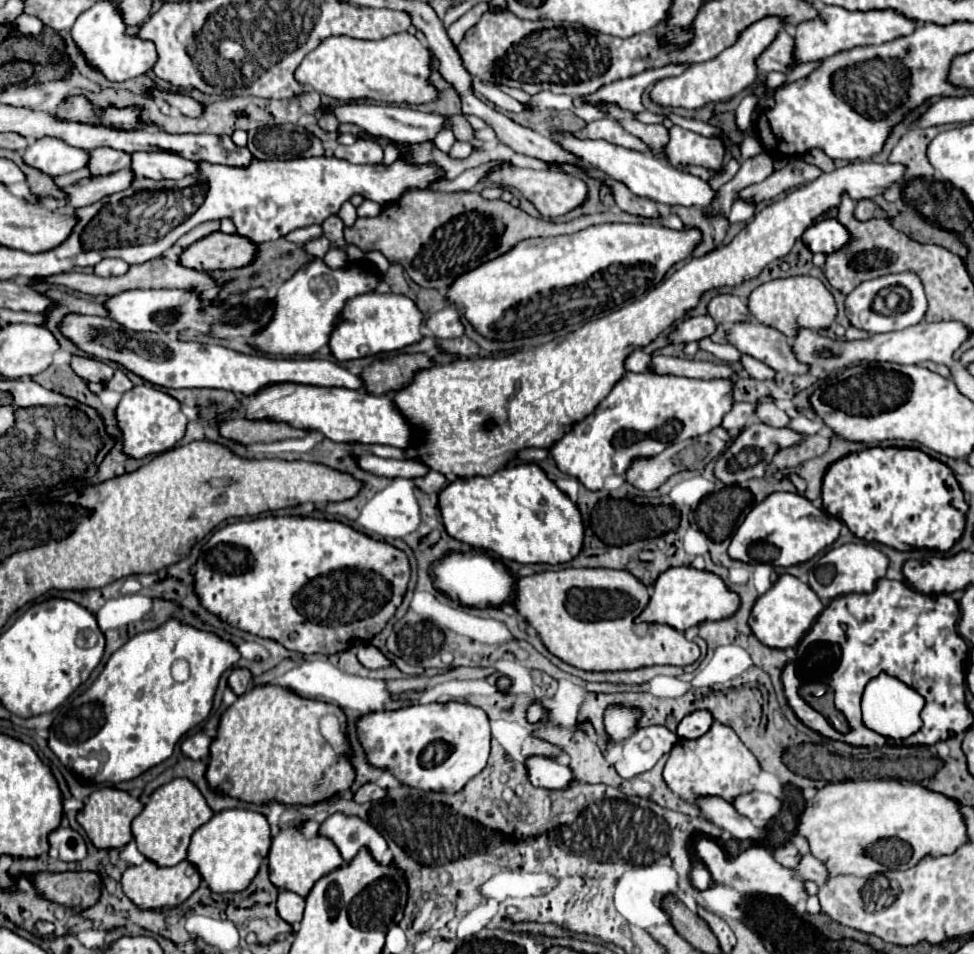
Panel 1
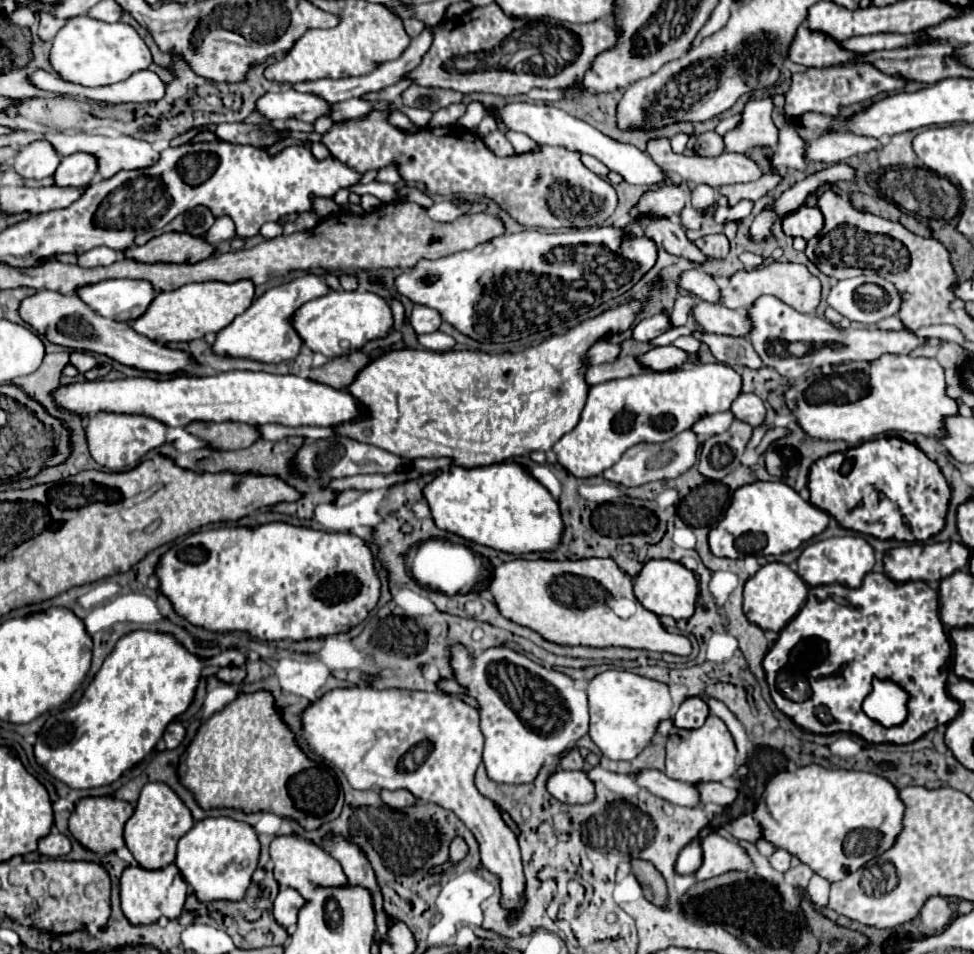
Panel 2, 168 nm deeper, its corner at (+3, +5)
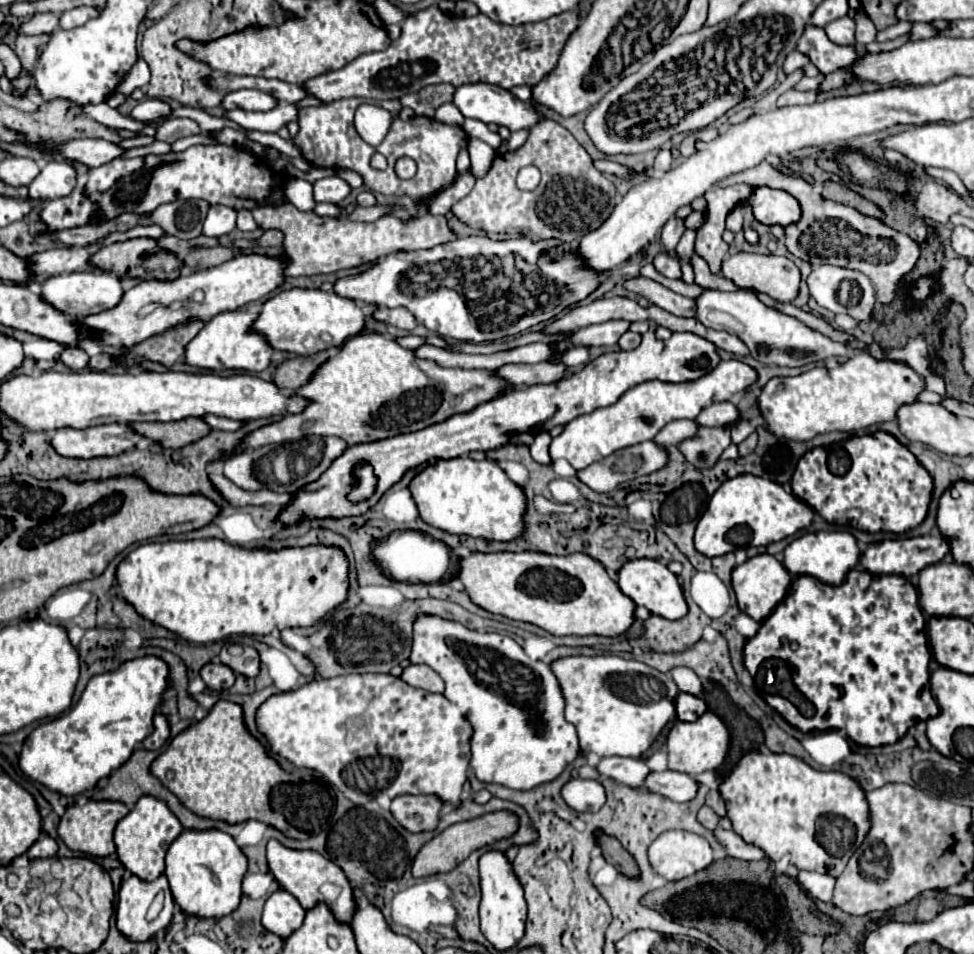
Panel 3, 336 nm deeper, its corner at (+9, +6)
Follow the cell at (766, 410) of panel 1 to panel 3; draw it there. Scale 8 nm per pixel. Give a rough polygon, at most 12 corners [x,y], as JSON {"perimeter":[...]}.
{"perimeter":[[731,402],[703,408],[695,422],[707,428],[731,426],[739,412]]}

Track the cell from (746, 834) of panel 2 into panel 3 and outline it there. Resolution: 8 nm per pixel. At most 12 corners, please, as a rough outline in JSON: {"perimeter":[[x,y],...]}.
{"perimeter":[[709,806],[697,814],[697,822],[713,830],[719,826],[717,816]]}

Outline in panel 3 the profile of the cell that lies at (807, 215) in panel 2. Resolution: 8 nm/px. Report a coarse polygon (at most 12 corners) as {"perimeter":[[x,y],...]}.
{"perimeter":[[757,186],[749,202],[767,226],[787,226],[801,216],[785,190]]}

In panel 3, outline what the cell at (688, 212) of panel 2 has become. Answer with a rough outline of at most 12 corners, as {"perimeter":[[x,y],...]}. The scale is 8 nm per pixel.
{"perimeter":[[671,218],[661,230],[663,252],[671,252],[685,232],[683,220]]}

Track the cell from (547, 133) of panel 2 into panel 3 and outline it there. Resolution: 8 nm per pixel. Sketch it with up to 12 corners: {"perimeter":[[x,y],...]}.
{"perimeter":[[485,82],[457,86],[465,118],[511,132],[541,120],[529,102]]}

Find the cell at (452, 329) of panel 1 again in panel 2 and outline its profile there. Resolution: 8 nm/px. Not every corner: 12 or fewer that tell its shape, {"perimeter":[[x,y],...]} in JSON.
{"perimeter":[[415,305],[409,321],[419,335],[435,333],[439,311]]}

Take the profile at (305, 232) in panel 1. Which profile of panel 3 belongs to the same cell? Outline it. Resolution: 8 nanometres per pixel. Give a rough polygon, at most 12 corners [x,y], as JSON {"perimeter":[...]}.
{"perimeter":[[249,210],[237,212],[239,230],[255,230],[257,222]]}

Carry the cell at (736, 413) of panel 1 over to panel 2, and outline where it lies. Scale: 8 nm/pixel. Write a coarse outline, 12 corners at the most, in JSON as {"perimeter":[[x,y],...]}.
{"perimeter":[[731,411],[707,415],[695,423],[699,437],[727,431],[735,421]]}

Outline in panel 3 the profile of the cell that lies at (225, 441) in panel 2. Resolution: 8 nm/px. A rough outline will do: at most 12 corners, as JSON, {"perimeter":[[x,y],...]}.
{"perimeter":[[201,418],[133,422],[129,428],[181,448],[209,434]]}

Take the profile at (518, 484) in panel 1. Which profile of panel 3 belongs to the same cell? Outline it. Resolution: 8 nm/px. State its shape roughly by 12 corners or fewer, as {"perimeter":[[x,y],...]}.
{"perimeter":[[435,460],[409,482],[421,520],[501,542],[527,504],[493,460]]}

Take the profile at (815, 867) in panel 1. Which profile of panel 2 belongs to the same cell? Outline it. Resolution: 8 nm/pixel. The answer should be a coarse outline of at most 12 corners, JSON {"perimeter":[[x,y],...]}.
{"perimeter":[[779,849],[769,857],[777,871],[785,873],[791,865],[791,855]]}

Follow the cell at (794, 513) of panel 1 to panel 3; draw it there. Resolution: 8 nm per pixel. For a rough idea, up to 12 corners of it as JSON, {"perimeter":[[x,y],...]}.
{"perimeter":[[725,480],[695,548],[723,556],[807,528],[813,508],[781,484]]}

